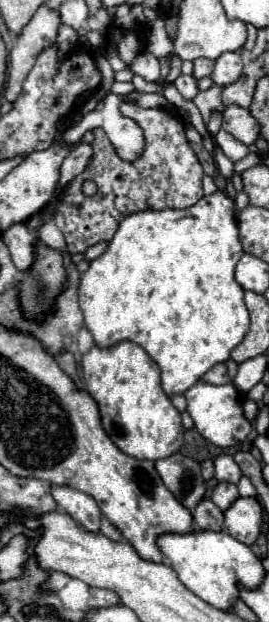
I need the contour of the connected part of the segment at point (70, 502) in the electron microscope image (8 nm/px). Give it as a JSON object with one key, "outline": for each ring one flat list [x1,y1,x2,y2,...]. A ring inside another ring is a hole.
{"outline":[[53,487,53,499,59,505,59,511,67,513,73,521,77,521,85,531,97,533,101,511,93,497,87,493,75,491,71,487]]}

